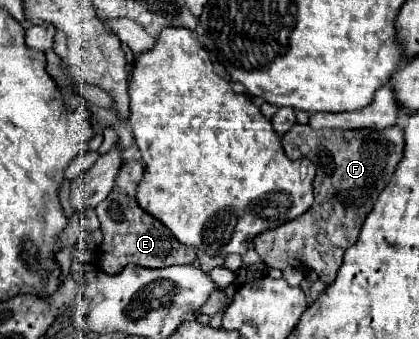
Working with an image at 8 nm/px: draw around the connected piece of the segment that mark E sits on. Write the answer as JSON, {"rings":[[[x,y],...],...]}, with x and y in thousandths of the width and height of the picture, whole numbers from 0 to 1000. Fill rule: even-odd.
{"rings":[[[301,475],[282,516],[282,540],[272,563],[229,611],[239,646],[239,681],[248,687],[248,717],[239,723],[234,746],[234,788],[258,805],[277,811],[305,776],[334,788],[406,788],[406,782],[444,782],[468,764],[468,735],[453,735],[406,687],[377,646],[353,634],[325,593],[329,540],[344,522],[344,487],[329,475]]]}

